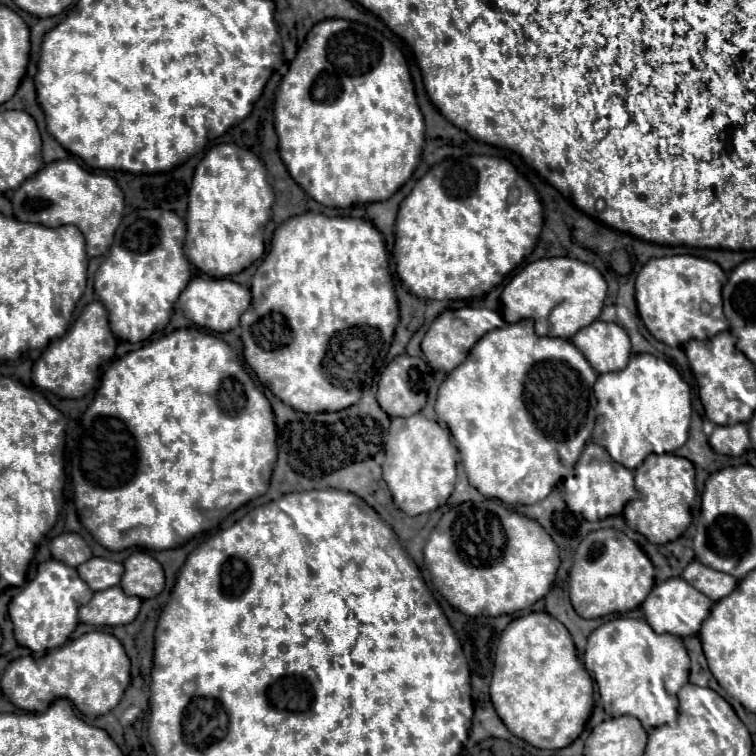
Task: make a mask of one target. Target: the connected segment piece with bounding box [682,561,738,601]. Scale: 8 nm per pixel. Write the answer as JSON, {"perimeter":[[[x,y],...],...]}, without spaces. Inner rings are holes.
{"perimeter":[[[700,561],[688,563],[688,567],[682,573],[682,579],[686,579],[692,587],[696,587],[700,593],[710,597],[712,601],[720,601],[722,597],[730,595],[738,585],[738,581],[728,573],[710,569]]]}

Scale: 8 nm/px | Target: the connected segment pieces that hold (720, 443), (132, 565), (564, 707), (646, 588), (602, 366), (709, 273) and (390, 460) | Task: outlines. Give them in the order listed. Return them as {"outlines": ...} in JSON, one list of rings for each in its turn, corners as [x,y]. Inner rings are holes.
{"outlines":[[[[736,423],[730,427],[714,427],[710,435],[710,445],[716,453],[740,457],[750,447],[748,427],[744,423]]],[[[136,551],[124,561],[124,569],[120,585],[126,595],[148,599],[164,589],[164,571],[154,557]]],[[[544,611],[528,613],[500,633],[490,699],[516,737],[538,749],[562,749],[582,733],[592,713],[594,681],[578,661],[568,629]]],[[[598,529],[588,533],[578,545],[568,583],[570,601],[576,613],[584,619],[596,619],[640,607],[654,585],[654,565],[648,555],[624,533],[616,529]]],[[[596,319],[592,325],[580,329],[572,343],[590,361],[596,373],[610,373],[624,369],[630,359],[630,339],[618,323]]],[[[668,255],[668,257],[650,259],[636,277],[636,305],[640,319],[658,341],[670,347],[680,347],[690,339],[706,341],[722,331],[728,331],[728,321],[722,313],[722,293],[720,293],[722,283],[724,283],[724,271],[710,259],[700,259],[694,255]],[[702,303],[708,303],[712,309],[704,313]]],[[[422,413],[410,415],[410,417],[394,417],[390,423],[390,431],[384,443],[386,459],[382,463],[382,479],[386,481],[394,503],[406,513],[406,515],[420,515],[426,511],[434,511],[436,507],[444,505],[454,491],[456,483],[456,447],[450,441],[450,433],[442,429],[436,421],[426,419]]]]}

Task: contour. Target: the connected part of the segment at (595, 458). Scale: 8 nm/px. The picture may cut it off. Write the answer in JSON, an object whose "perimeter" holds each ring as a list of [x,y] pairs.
{"perimeter":[[[588,443],[574,465],[574,475],[570,475],[564,481],[564,501],[570,511],[582,513],[588,521],[606,519],[610,515],[620,515],[624,505],[638,497],[638,491],[634,489],[634,475],[624,465],[616,463],[604,447],[596,443]]]}

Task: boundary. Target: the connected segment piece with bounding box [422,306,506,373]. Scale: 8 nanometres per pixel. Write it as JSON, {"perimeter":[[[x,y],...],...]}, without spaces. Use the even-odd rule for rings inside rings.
{"perimeter":[[[467,306],[458,310],[448,309],[440,317],[436,317],[436,321],[430,325],[428,333],[422,339],[422,351],[432,369],[450,373],[468,357],[468,351],[472,349],[472,345],[478,341],[480,335],[484,335],[490,329],[503,327],[505,324],[501,314],[487,308]]]}

